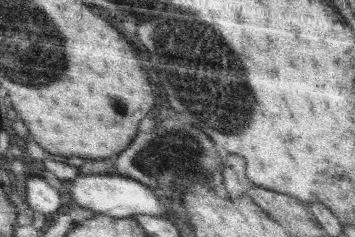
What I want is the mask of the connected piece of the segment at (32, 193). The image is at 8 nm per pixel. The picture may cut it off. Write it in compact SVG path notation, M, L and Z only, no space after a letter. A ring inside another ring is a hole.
M39 175L30 176L25 183L26 198L23 200L33 211L38 213L58 212L62 204L62 197L59 190L53 188Z

